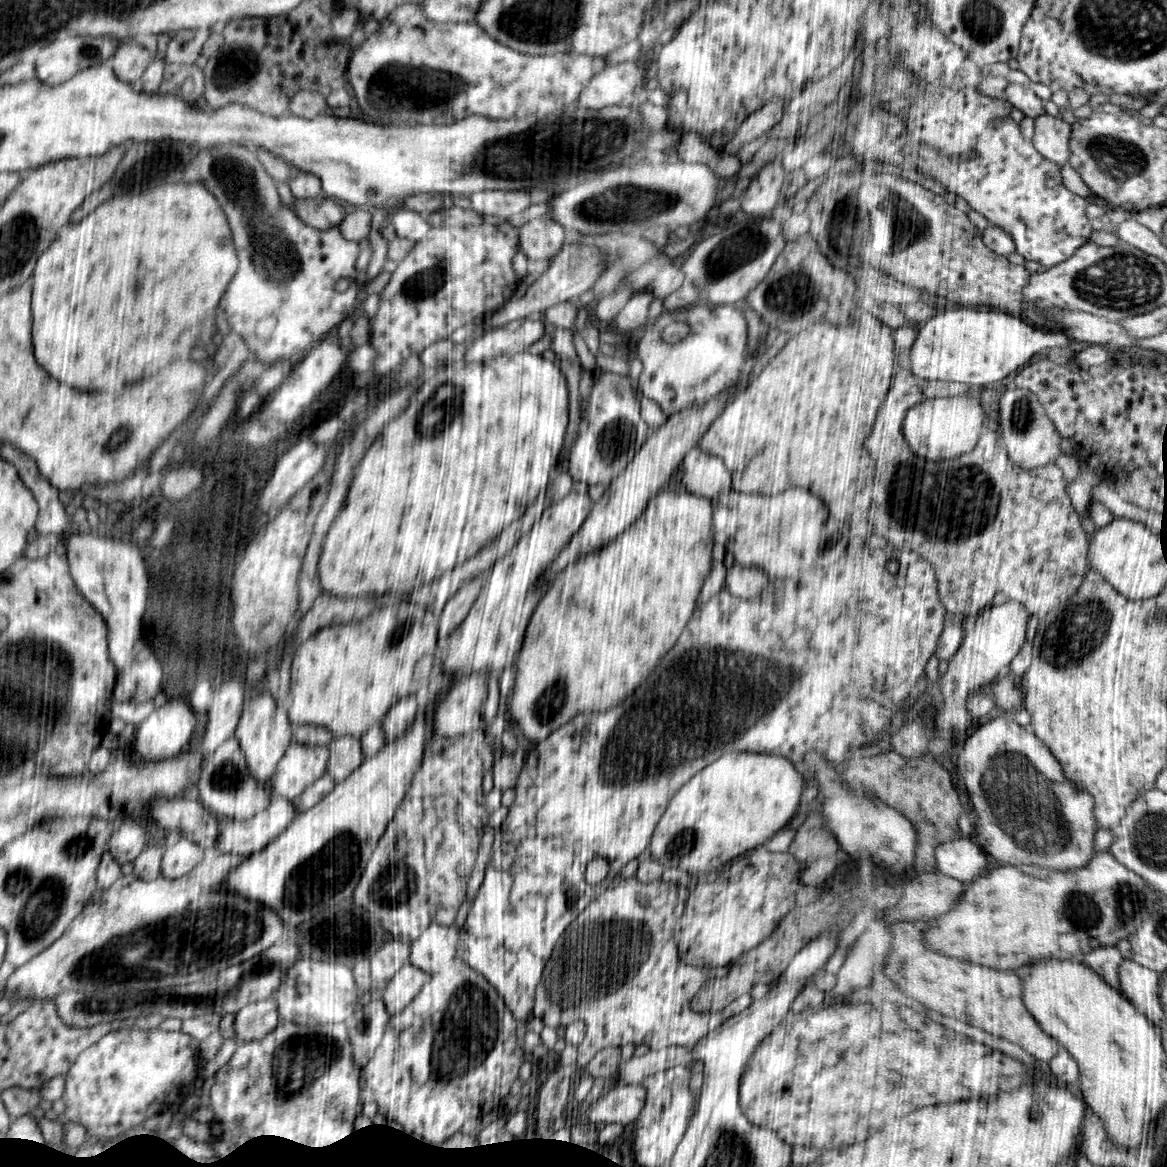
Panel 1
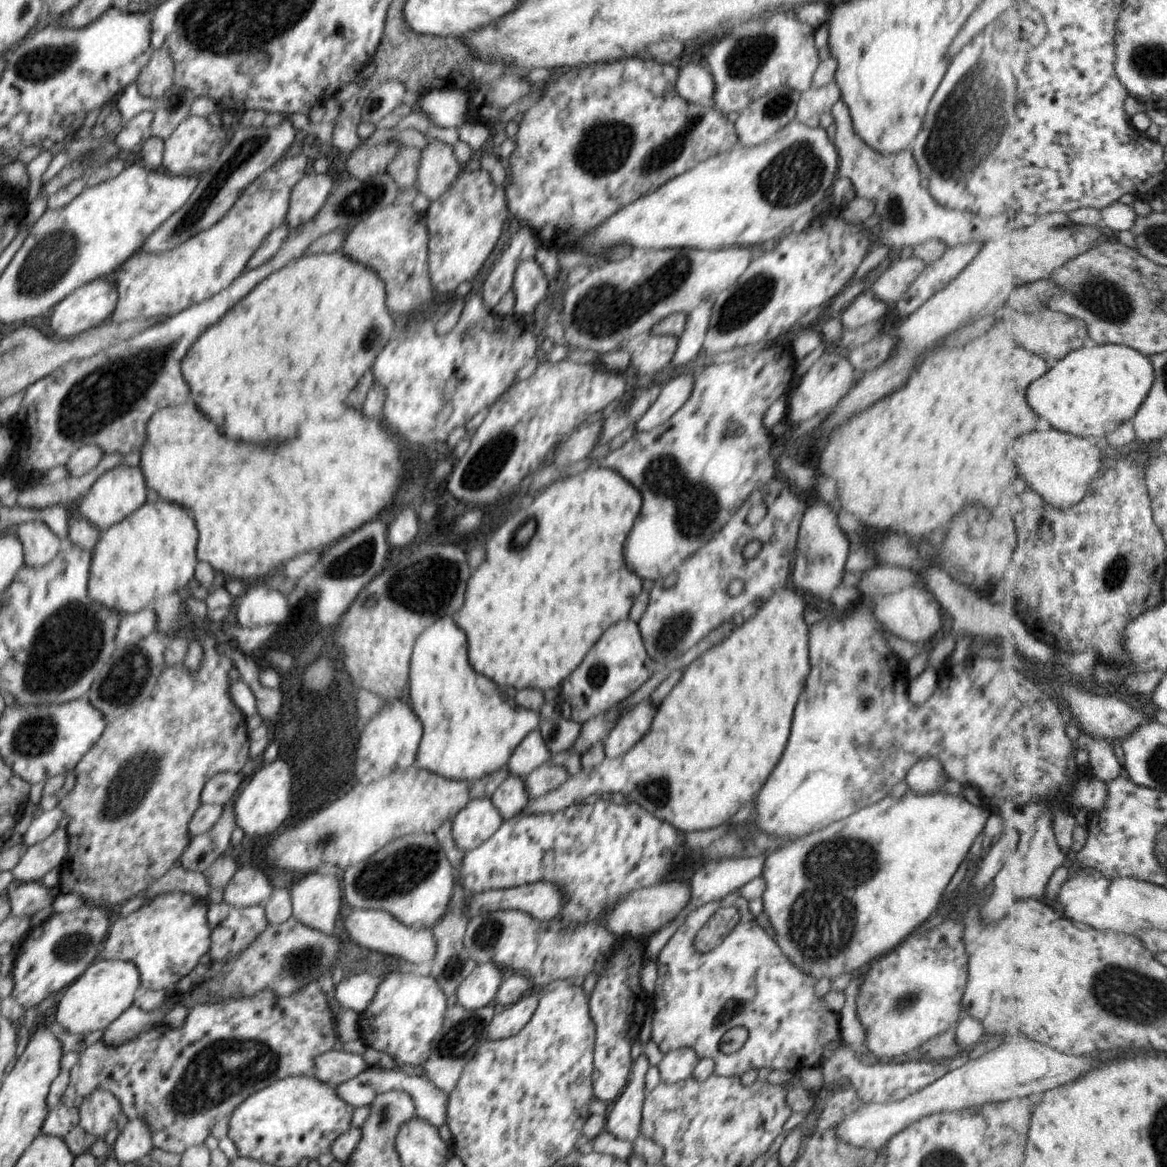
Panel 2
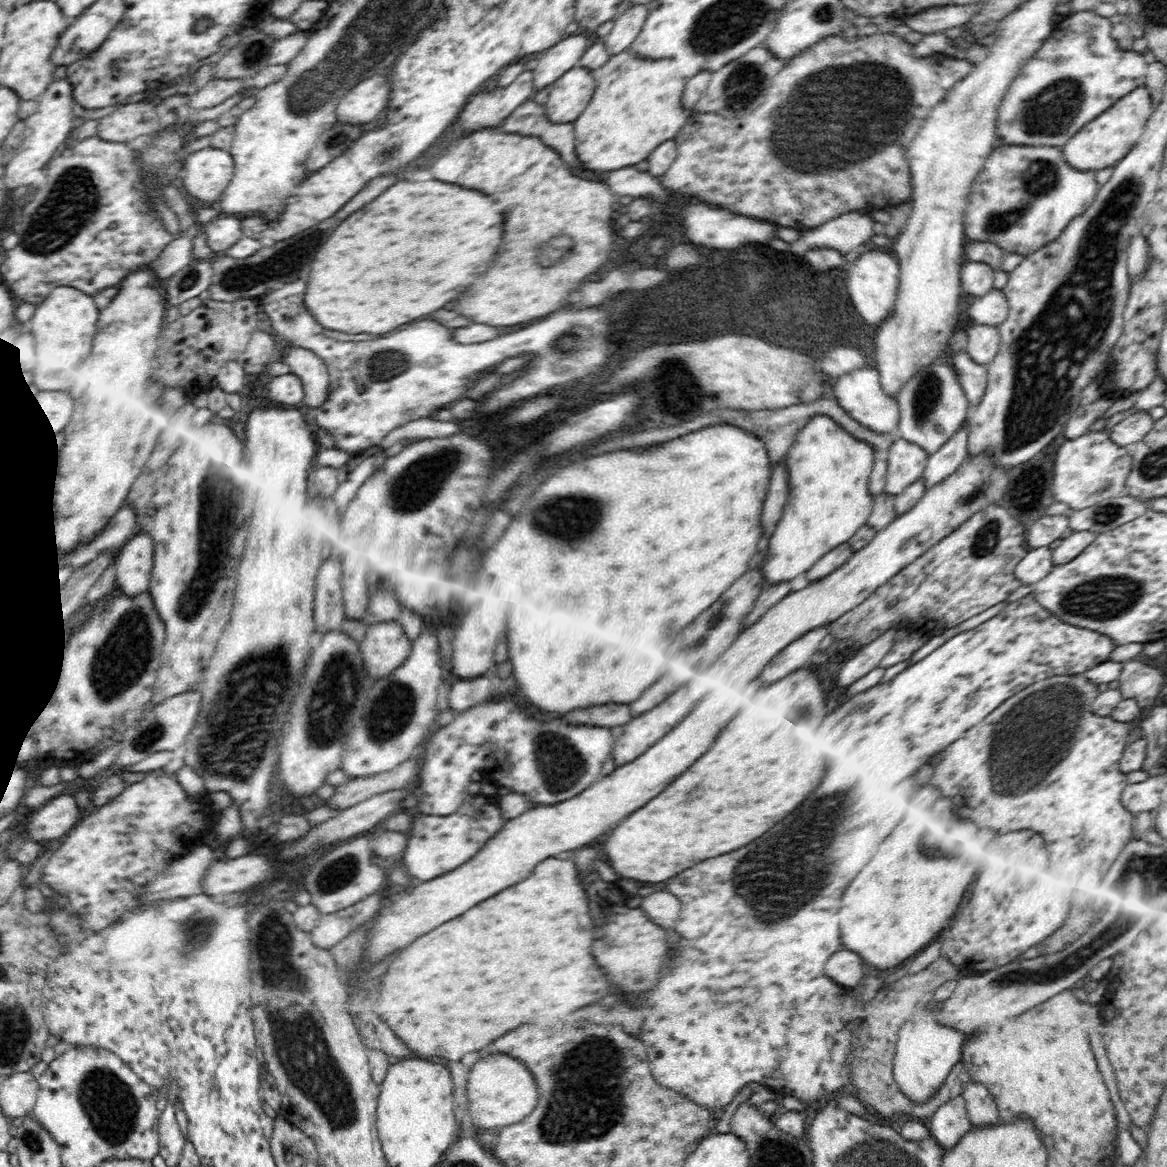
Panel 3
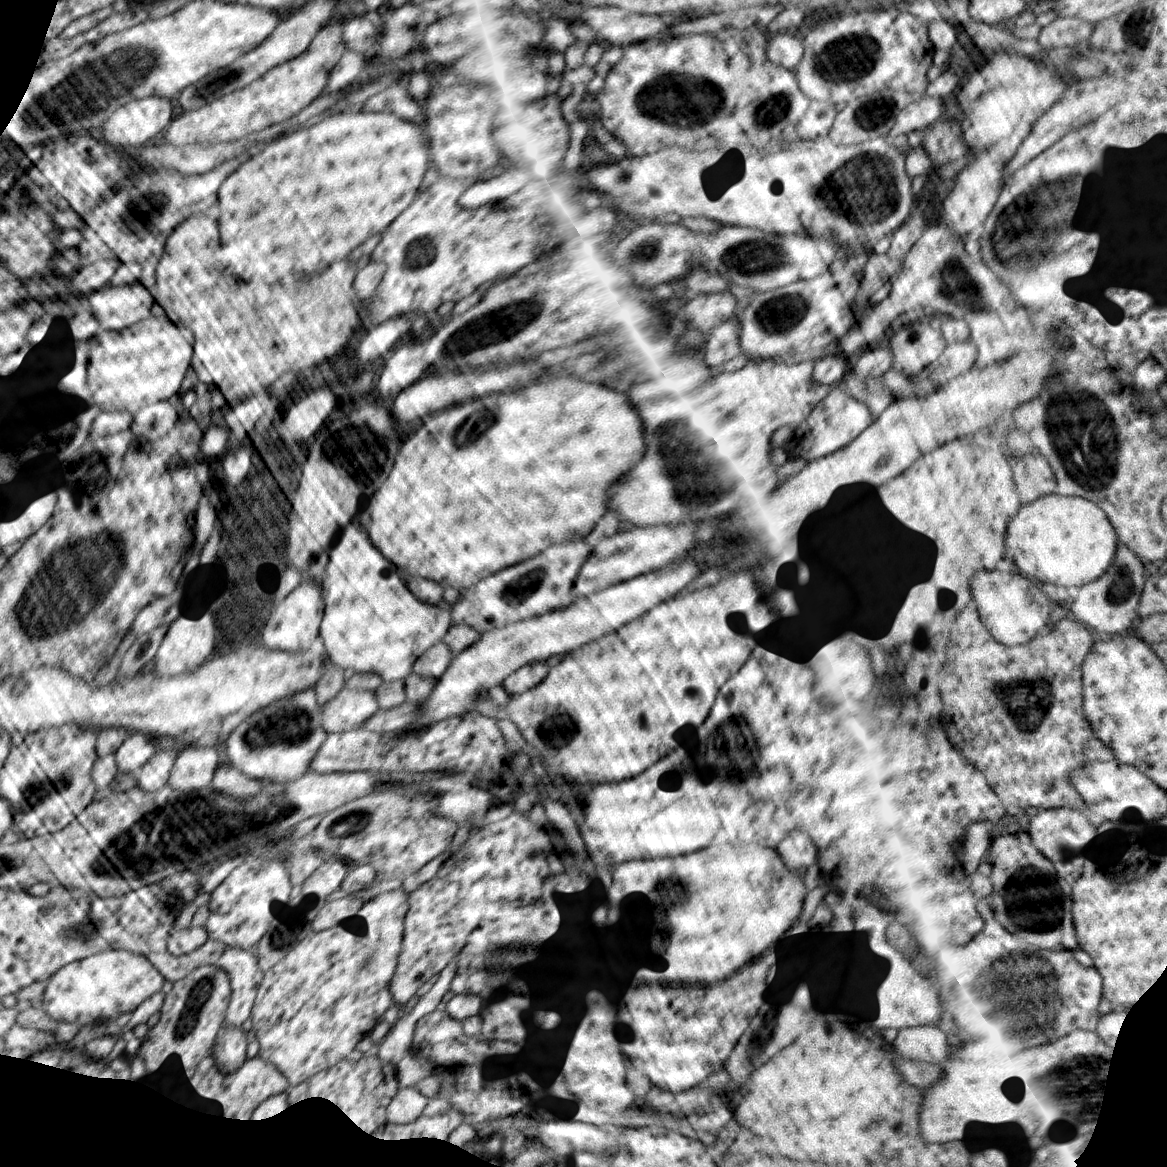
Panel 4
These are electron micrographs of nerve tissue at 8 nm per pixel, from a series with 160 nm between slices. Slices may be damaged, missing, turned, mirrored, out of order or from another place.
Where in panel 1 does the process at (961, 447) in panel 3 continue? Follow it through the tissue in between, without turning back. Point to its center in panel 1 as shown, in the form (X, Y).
(245, 838)

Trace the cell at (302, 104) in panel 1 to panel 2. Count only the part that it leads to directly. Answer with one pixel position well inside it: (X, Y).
(436, 169)

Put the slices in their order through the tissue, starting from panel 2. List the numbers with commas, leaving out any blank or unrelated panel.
2, 4, 3, 1

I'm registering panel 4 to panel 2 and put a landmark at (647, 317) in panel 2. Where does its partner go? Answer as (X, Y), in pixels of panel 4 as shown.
(703, 281)

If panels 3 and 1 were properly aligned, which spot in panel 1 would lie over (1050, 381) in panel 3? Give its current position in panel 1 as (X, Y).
(202, 931)

